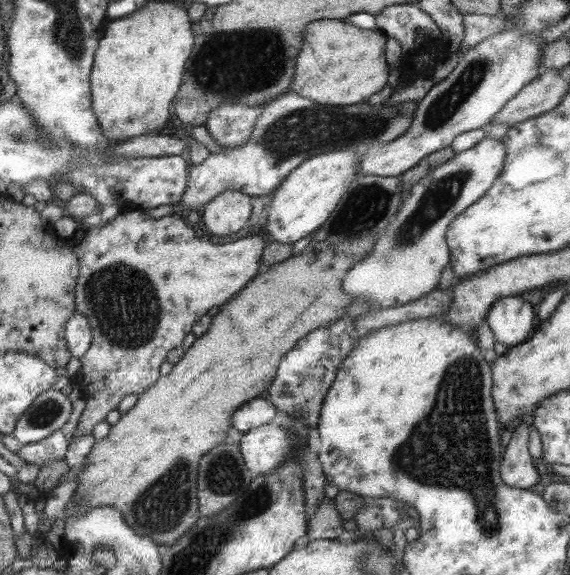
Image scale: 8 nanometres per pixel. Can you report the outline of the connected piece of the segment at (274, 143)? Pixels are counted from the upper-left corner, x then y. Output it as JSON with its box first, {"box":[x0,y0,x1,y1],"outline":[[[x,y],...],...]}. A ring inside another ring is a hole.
{"box":[176,91,411,210],"outline":[[[286,91],[284,96],[276,96],[275,100],[265,102],[261,108],[260,118],[254,126],[254,132],[249,141],[240,148],[222,148],[218,154],[210,153],[201,163],[191,165],[189,181],[186,182],[185,192],[181,200],[176,202],[182,209],[200,210],[209,204],[214,197],[226,190],[242,191],[244,194],[265,197],[278,188],[278,185],[293,172],[302,161],[335,149],[353,147],[358,155],[365,154],[366,150],[373,147],[374,142],[388,143],[401,137],[410,126],[411,118],[405,116],[397,106],[378,106],[369,103],[360,103],[349,106],[320,106],[316,102],[310,102],[292,91]]]}

